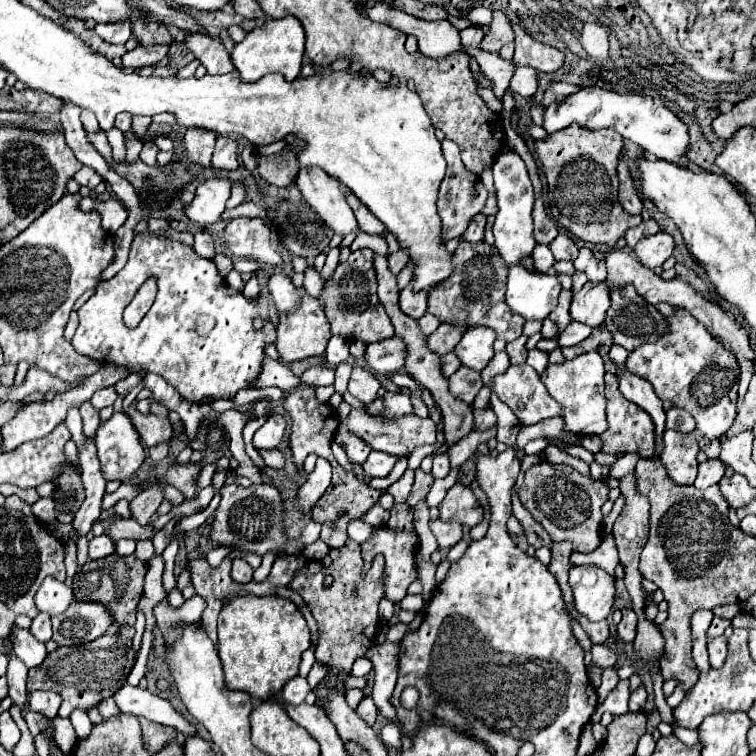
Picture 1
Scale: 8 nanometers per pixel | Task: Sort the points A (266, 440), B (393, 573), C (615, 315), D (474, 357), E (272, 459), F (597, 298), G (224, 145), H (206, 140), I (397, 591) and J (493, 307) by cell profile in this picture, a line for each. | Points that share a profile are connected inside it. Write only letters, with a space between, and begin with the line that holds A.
A
B I
C
D
E
F
G
H
J

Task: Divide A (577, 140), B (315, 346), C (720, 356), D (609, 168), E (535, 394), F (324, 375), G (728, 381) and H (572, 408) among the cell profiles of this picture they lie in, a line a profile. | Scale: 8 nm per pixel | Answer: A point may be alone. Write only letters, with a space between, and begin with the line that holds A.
A D
B
C G
E
F
H

